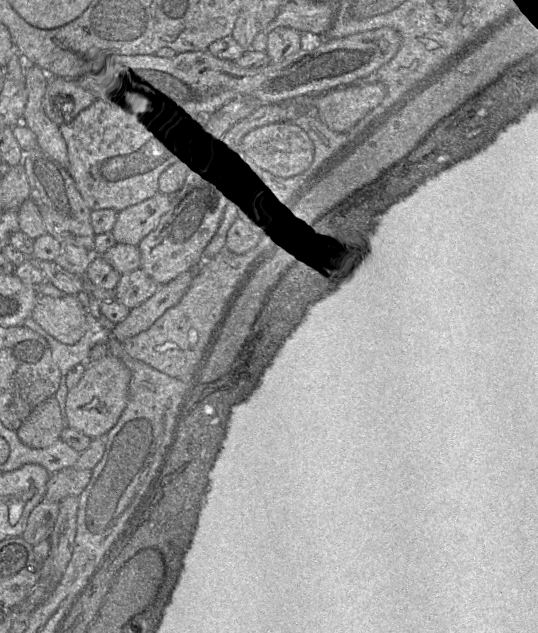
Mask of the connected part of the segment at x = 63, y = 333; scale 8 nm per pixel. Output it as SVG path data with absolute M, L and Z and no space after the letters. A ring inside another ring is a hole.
M40 295L31 318L63 344L77 343L86 330L87 311L75 295Z

